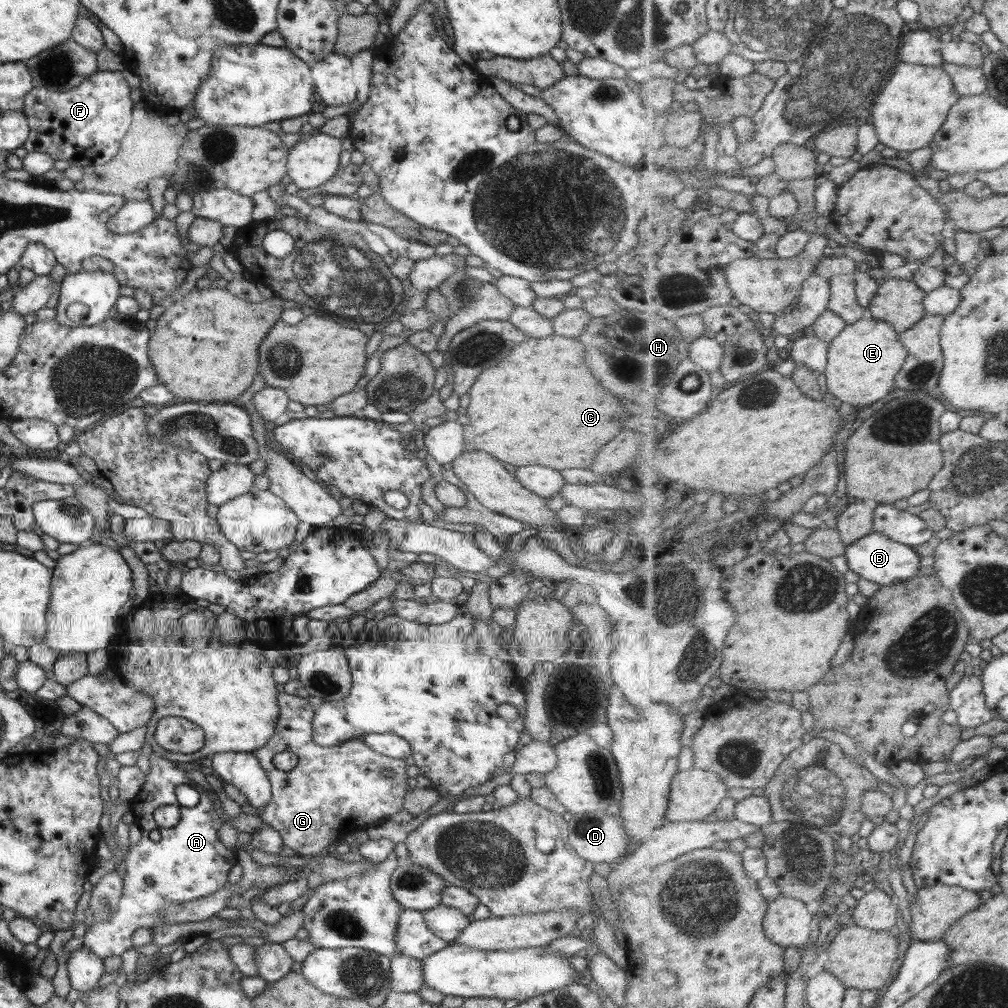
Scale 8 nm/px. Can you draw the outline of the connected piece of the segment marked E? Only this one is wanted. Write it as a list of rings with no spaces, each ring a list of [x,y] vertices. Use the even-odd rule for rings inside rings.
[[[870,315],[843,329],[843,333],[831,342],[828,365],[824,373],[831,394],[859,408],[875,404],[891,394],[897,374],[903,369],[909,356],[899,336],[893,325]]]

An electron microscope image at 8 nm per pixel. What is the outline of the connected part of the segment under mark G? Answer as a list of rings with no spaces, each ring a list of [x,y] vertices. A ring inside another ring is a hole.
[[[278,692],[276,707],[276,721],[271,736],[263,746],[250,753],[258,760],[270,783],[271,799],[258,817],[264,824],[278,832],[285,852],[293,853],[305,860],[319,857],[338,832],[351,833],[353,829],[362,826],[377,826],[402,810],[405,794],[409,790],[406,785],[404,759],[377,754],[367,748],[363,741],[356,739],[347,740],[337,746],[319,746],[312,741],[312,716],[315,706],[311,705],[306,698]],[[285,750],[293,752],[297,757],[297,764],[286,773],[275,769],[271,763],[271,758],[277,752],[285,752]],[[381,770],[389,770],[391,776],[381,775]]]

